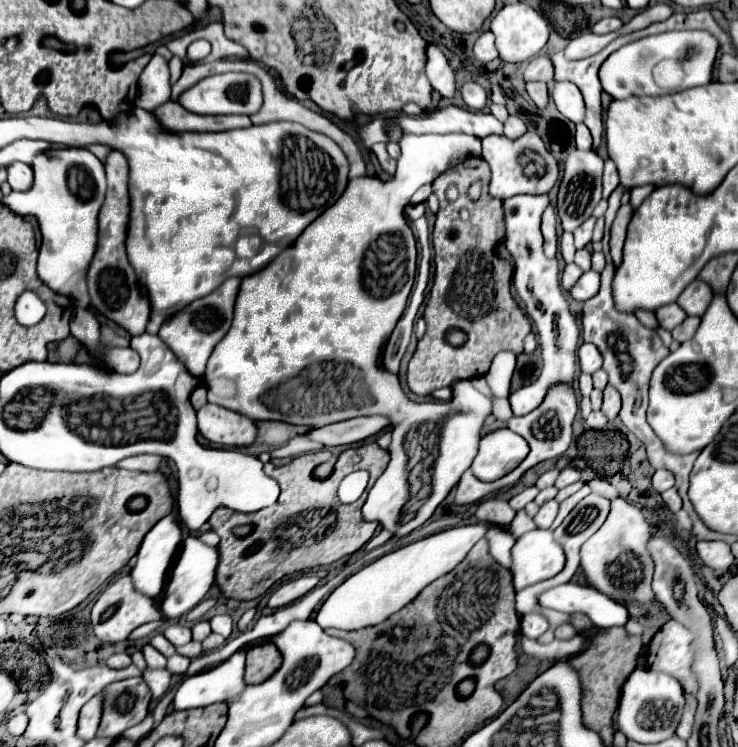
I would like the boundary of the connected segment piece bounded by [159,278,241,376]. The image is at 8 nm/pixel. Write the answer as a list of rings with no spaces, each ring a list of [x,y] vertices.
[[[229,278],[215,292],[191,302],[189,306],[179,310],[175,316],[171,316],[167,322],[163,322],[163,326],[159,330],[159,338],[171,348],[171,352],[185,364],[185,368],[193,376],[201,376],[205,372],[207,358],[211,356],[215,344],[227,334],[227,330],[231,326],[239,284],[241,284],[241,278]]]

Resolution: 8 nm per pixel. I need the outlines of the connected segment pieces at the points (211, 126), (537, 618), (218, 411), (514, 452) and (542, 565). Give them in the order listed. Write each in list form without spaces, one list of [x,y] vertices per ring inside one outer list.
[[[165,102],[155,110],[165,130],[179,132],[223,132],[233,128],[249,128],[249,116],[199,116],[185,110],[179,102]]]
[[[525,614],[521,618],[521,632],[527,638],[539,638],[549,628],[549,622],[541,614]]]
[[[205,404],[197,412],[197,422],[199,432],[213,444],[249,446],[257,434],[257,426],[251,418],[216,404]]]
[[[509,428],[489,432],[481,438],[479,454],[473,460],[473,474],[483,482],[493,482],[515,470],[529,454],[529,444]]]
[[[531,530],[517,538],[511,548],[511,574],[515,590],[553,578],[565,566],[563,548],[553,540],[551,530]]]

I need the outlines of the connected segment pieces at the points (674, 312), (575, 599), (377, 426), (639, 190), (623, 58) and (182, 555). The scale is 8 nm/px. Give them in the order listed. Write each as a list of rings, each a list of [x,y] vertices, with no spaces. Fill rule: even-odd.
[[[667,304],[667,306],[661,306],[657,312],[655,312],[657,320],[659,320],[659,326],[665,328],[665,330],[673,330],[675,326],[679,326],[687,314],[677,306],[677,304]]]
[[[567,582],[551,590],[545,590],[539,596],[539,604],[567,614],[581,612],[597,628],[625,626],[629,618],[629,612],[623,604],[611,600],[609,596],[601,594],[591,586],[583,586],[575,582]]]
[[[361,416],[361,418],[351,418],[351,420],[345,420],[339,424],[327,424],[321,428],[313,428],[305,436],[309,440],[321,442],[327,448],[329,446],[347,446],[347,444],[357,444],[365,438],[379,434],[387,424],[389,424],[389,420],[385,416]],[[329,438],[331,438],[331,444],[327,444]]]
[[[644,185],[644,186],[638,186],[635,188],[632,188],[629,192],[630,192],[630,204],[632,205],[632,207],[634,209],[637,209],[645,200],[645,198],[647,198],[647,196],[649,196],[649,194],[651,194],[651,192],[655,189],[655,187],[653,185]]]
[[[673,30],[673,32],[647,36],[647,38],[635,40],[631,44],[621,46],[619,50],[615,50],[601,64],[599,80],[601,80],[603,90],[613,100],[625,100],[629,96],[663,96],[663,94],[667,94],[667,90],[659,88],[657,82],[653,80],[653,68],[657,68],[657,64],[661,64],[663,60],[675,60],[681,64],[681,68],[685,72],[679,90],[703,86],[703,84],[711,82],[711,68],[713,68],[717,50],[719,50],[719,42],[705,30]]]
[[[187,536],[183,540],[183,544],[177,552],[175,564],[171,568],[171,578],[169,578],[169,584],[165,588],[163,602],[161,602],[161,612],[165,614],[165,618],[171,620],[171,618],[183,616],[205,598],[207,590],[211,588],[211,584],[215,580],[215,566],[217,566],[217,548],[207,546],[197,536]]]

